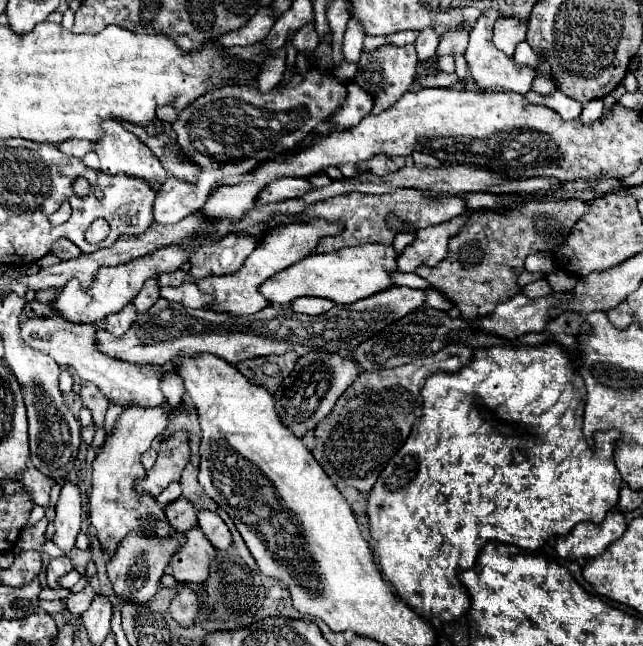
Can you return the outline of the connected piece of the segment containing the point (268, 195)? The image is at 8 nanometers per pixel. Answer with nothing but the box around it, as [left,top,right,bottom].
[257,178,313,204]

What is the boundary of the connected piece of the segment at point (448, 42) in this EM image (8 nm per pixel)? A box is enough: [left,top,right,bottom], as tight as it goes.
[435,30,469,58]

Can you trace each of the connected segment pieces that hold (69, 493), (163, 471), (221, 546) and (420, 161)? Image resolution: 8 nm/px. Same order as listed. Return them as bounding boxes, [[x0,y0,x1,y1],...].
[[53,482,81,554],[135,432,189,496],[197,510,233,550],[411,152,441,168]]

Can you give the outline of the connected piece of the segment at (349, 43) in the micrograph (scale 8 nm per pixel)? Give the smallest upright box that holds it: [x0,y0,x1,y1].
[343,20,363,62]

